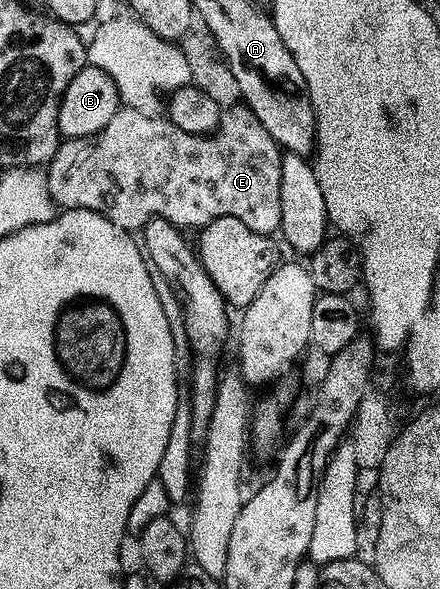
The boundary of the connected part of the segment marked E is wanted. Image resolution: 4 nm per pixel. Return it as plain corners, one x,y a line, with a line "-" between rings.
236,104
222,112
221,121
211,133
188,133
172,125
164,116
152,117
149,113
140,113
137,109
129,109
133,107
118,108
117,113
111,119
111,123
107,123
107,127
103,127
92,137
70,137
62,140
61,144
57,146
55,155
47,162
49,194
53,196
53,202
62,210
90,209
99,215
103,215
112,225
118,225
120,229
126,231
144,230
146,223
155,217
161,217
178,227
186,227
185,225
203,227
220,217
233,217
239,219
239,223
247,223
247,227
251,227
251,231
256,233
276,234
281,227
279,183
281,182
281,158
283,155
279,146
271,139
271,135
267,135
263,123
259,123
259,119
255,119
255,115
250,111
248,105

